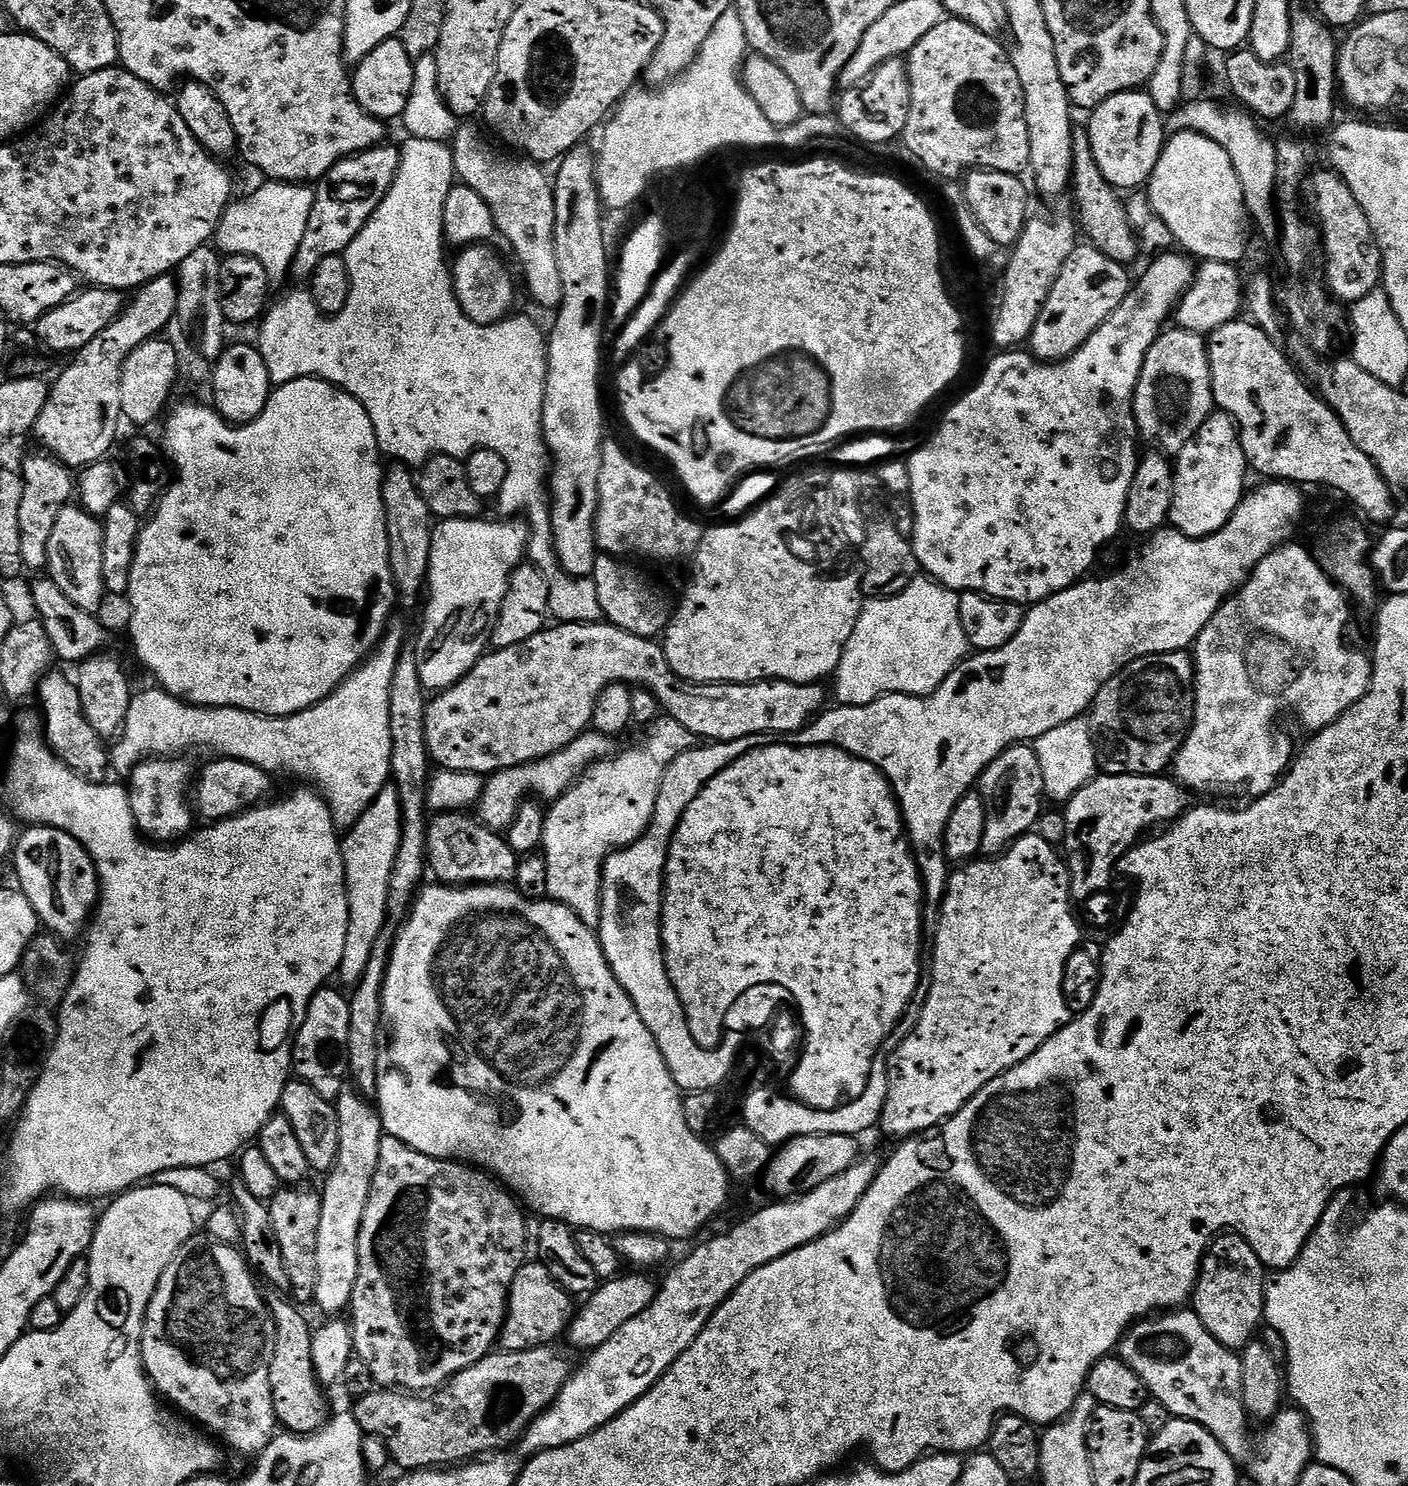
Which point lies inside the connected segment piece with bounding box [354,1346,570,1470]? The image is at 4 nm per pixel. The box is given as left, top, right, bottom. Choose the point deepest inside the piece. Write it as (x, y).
(486, 1408)

